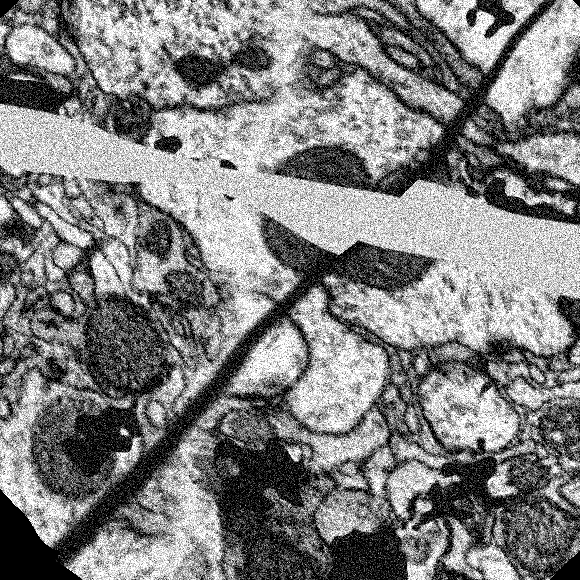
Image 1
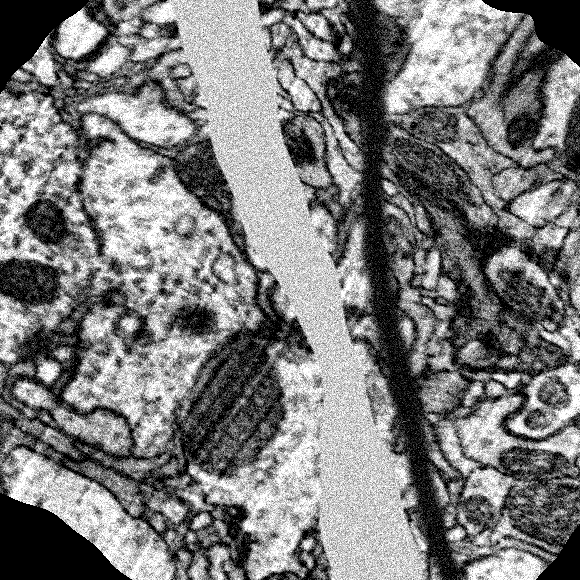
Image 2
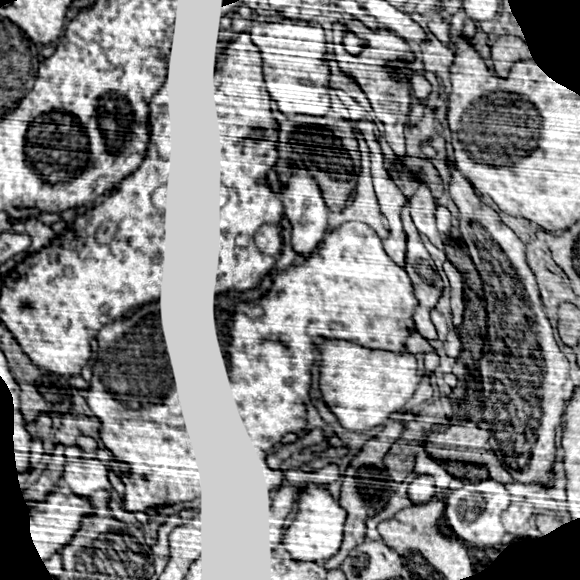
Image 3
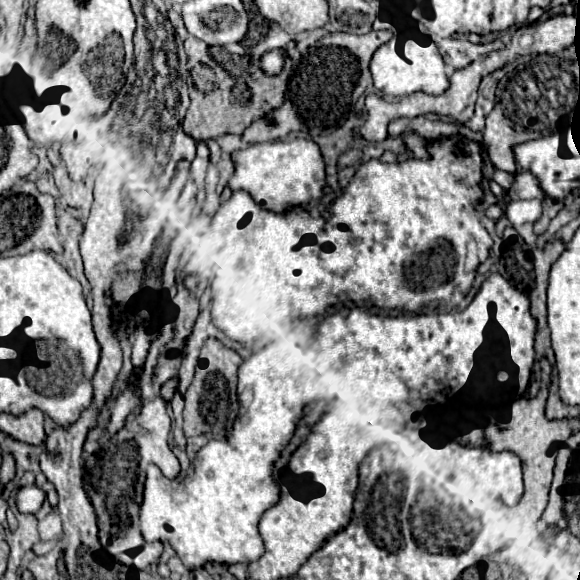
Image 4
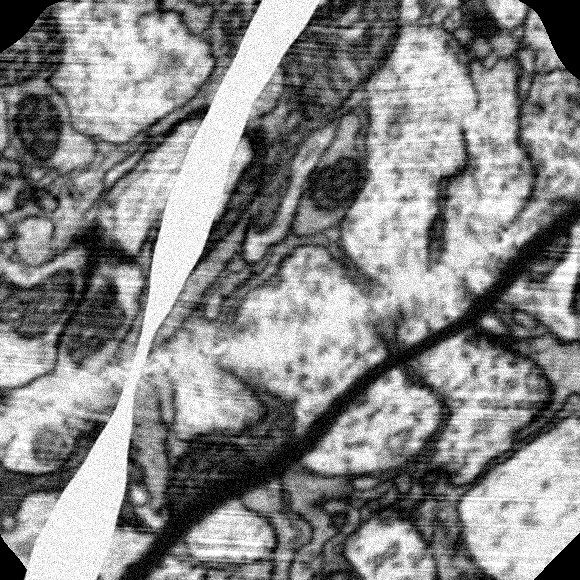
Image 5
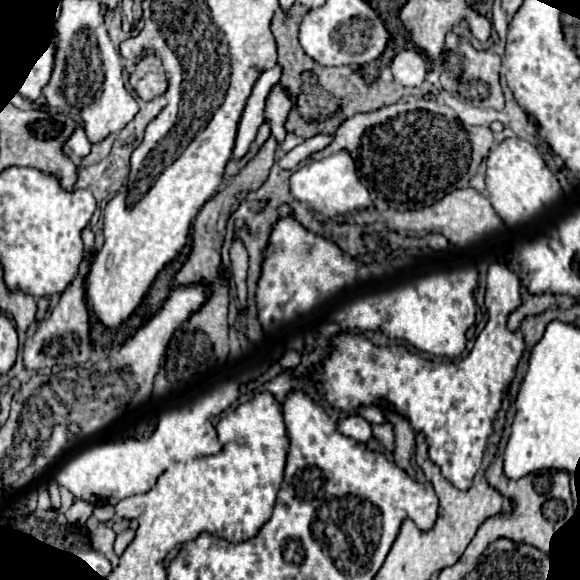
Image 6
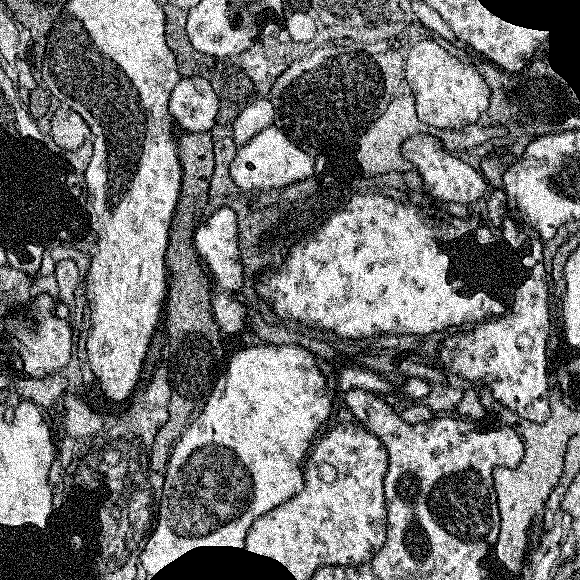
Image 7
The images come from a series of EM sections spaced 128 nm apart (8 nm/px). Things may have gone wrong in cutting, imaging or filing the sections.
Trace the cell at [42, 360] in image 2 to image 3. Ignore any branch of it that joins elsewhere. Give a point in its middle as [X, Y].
[6, 245]

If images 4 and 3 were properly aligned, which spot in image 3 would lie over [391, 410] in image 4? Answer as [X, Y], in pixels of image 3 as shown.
[111, 221]

